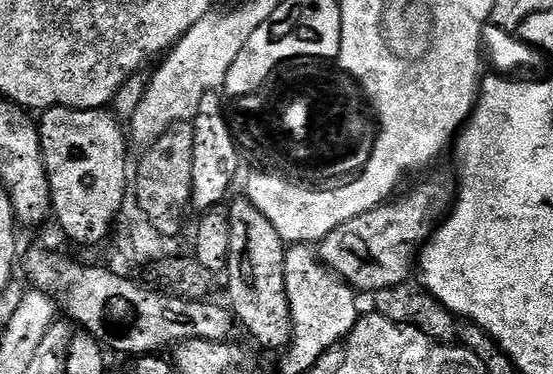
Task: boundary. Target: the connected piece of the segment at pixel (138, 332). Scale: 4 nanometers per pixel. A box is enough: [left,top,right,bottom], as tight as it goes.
[23,247,235,357]

